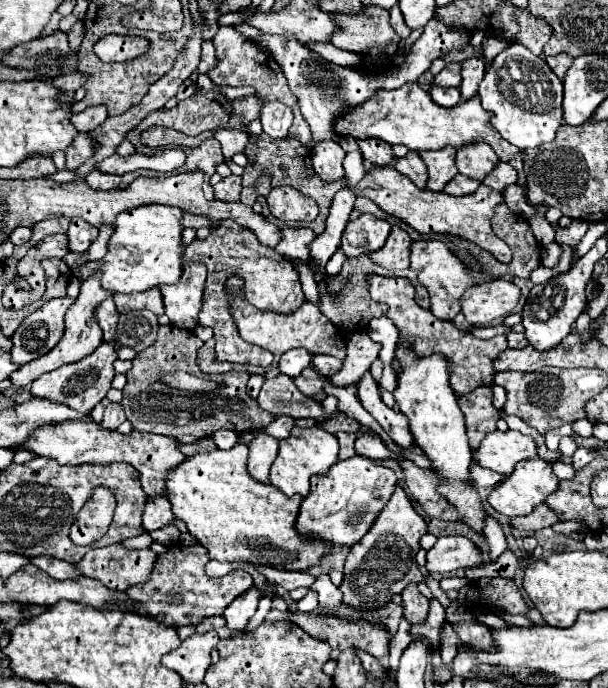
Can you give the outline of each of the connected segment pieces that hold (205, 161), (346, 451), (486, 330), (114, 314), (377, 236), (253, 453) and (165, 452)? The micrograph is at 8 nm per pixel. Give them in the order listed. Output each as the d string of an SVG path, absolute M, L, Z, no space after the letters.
M206 140L202 146L198 148L192 148L192 150L186 150L186 156L188 156L188 170L178 170L178 172L196 172L196 170L202 170L206 174L206 185L203 187L203 192L208 195L208 200L214 200L214 190L210 185L210 177L216 172L216 166L220 162L224 162L224 154L222 154L222 148L216 140Z
M336 432L336 438L338 438L338 442L340 442L340 458L342 458L342 460L356 454L356 450L354 450L354 440L356 440L356 436L354 436L354 434Z
M492 324L492 326L476 326L476 328L472 330L472 334L474 334L476 338L480 338L480 340L490 340L490 338L494 338L494 336L498 336L498 334L510 334L510 330L512 330L512 328L508 328L508 326L504 326L504 324Z
M106 298L98 310L96 310L96 318L104 330L104 340L112 342L116 340L116 326L118 326L118 310L114 306L112 298Z
M370 214L358 216L354 222L346 224L346 230L342 234L342 250L348 258L374 252L382 248L390 234L390 224L386 220L380 220Z
M256 430L254 440L250 442L250 456L248 456L248 472L258 482L268 482L270 466L278 454L278 438Z
M68 420L66 424L50 426L50 428L38 428L34 436L22 446L38 456L54 458L60 464L114 464L116 460L132 464L142 474L142 486L150 498L164 496L166 492L166 476L186 460L186 456L180 452L180 442L170 436L160 434L148 434L148 432L136 432L120 434L118 430L106 430L96 422L80 422L80 420Z

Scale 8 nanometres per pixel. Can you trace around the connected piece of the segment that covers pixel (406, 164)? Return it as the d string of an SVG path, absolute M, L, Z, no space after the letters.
M410 152L410 154L406 154L404 158L398 158L396 164L394 164L394 168L396 168L400 174L408 176L418 188L422 188L422 190L426 188L426 182L428 182L426 164L424 164L424 160L422 160L416 152Z

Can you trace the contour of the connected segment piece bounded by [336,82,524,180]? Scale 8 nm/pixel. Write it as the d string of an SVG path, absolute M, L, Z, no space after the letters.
M410 82L396 90L380 90L370 100L366 100L366 104L358 106L356 110L350 110L344 118L340 118L336 122L338 124L336 130L338 134L352 136L352 138L380 138L388 144L404 144L416 152L428 148L440 150L446 146L458 150L472 142L486 142L488 146L494 148L496 156L502 162L512 164L524 180L524 164L522 164L520 148L512 146L508 140L502 140L502 136L494 132L490 120L492 120L492 112L486 112L482 108L478 96L472 100L462 100L452 108L442 108L430 98L426 90L422 90L416 82Z

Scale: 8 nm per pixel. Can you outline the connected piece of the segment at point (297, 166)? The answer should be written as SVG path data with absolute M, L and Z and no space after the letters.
M264 132L258 136L252 136L252 134L250 134L250 144L246 146L246 156L248 156L248 166L244 168L244 174L242 174L242 186L256 186L256 182L258 182L258 178L262 173L260 171L269 171L270 178L272 178L272 188L282 186L294 187L302 194L306 194L308 198L314 198L316 204L320 206L320 214L318 214L318 218L316 218L314 222L284 222L271 215L266 197L258 196L258 202L262 202L262 215L273 224L276 224L280 229L285 226L308 227L312 228L316 234L322 234L322 230L326 228L326 218L328 218L328 212L330 212L334 194L344 186L344 180L338 180L338 182L333 183L318 180L318 176L316 176L316 172L312 167L311 156L308 156L308 150L306 150L298 140L294 140L294 138L272 140L272 138Z

